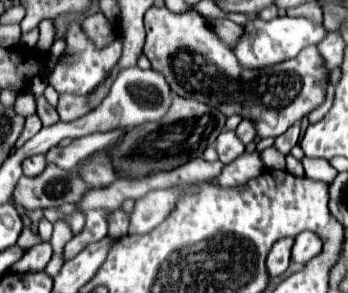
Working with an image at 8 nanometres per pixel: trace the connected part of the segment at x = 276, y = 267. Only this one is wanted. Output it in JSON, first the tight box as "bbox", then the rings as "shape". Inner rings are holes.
{"bbox":[267,237,293,277],"shape":[[[283,237],[271,247],[267,255],[269,277],[279,277],[281,273],[285,273],[291,259],[291,247],[293,247],[293,237]]]}

